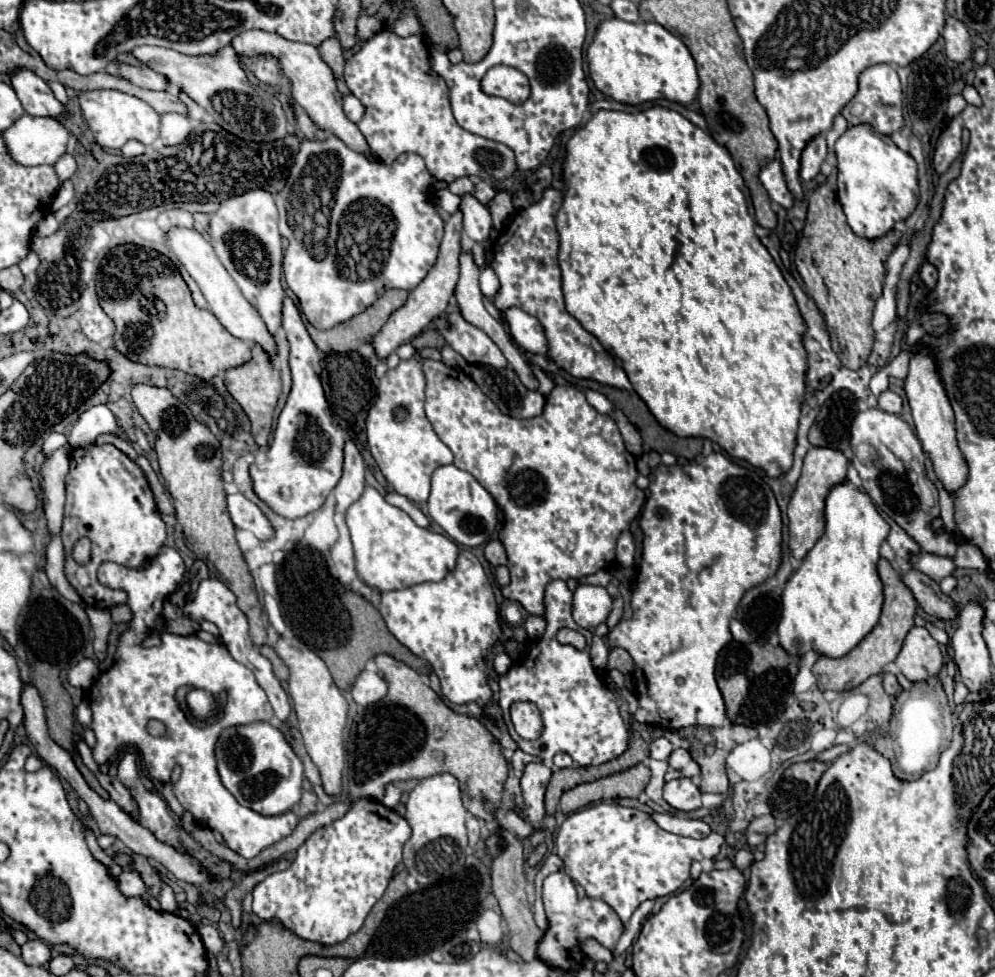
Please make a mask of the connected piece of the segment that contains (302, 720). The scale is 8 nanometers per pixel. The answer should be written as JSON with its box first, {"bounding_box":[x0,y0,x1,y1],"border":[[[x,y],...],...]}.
{"bounding_box":[273,637,347,797],"border":[[[279,637],[273,649],[291,671],[289,695],[293,699],[293,707],[299,719],[299,729],[305,741],[305,749],[321,773],[325,793],[331,797],[339,797],[343,793],[341,773],[345,765],[343,729],[345,729],[345,719],[347,719],[347,701],[337,689],[337,685],[333,683],[327,665],[313,651],[309,651],[305,643],[301,643],[299,639]]]}

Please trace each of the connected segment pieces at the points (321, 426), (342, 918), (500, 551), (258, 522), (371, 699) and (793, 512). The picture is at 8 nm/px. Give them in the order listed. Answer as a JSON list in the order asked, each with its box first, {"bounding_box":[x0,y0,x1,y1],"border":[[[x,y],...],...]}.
[{"bounding_box":[251,297,347,519],"border":[[[287,297],[283,303],[283,329],[291,345],[289,367],[291,367],[291,393],[279,415],[273,443],[269,445],[263,459],[251,465],[251,479],[255,493],[281,517],[297,519],[319,509],[327,495],[341,479],[343,467],[343,443],[347,433],[329,413],[325,391],[319,379],[321,357],[317,345],[311,341],[301,315],[293,301]]]},{"bounding_box":[253,799,411,945],"border":[[[357,799],[351,809],[337,821],[319,827],[299,849],[289,869],[269,875],[253,889],[253,913],[265,921],[279,919],[287,929],[307,941],[321,945],[335,945],[357,933],[366,920],[371,907],[381,899],[393,877],[395,867],[401,863],[401,851],[411,837],[409,823],[375,799]]]},{"bounding_box":[485,539,507,567],"border":[[[491,539],[487,545],[485,545],[485,557],[487,561],[497,567],[497,565],[507,565],[507,555],[505,555],[505,549],[501,545],[499,539]]]},{"bounding_box":[227,493,275,541],"border":[[[241,493],[229,495],[227,497],[227,509],[229,509],[231,521],[235,523],[237,529],[251,531],[261,541],[267,541],[273,537],[273,533],[275,533],[273,525],[269,523],[265,513],[255,503],[251,503],[245,495],[241,495]]]},{"bounding_box":[351,669,387,707],"border":[[[365,669],[359,673],[357,681],[353,683],[351,695],[353,695],[353,701],[357,705],[367,707],[367,705],[381,701],[387,695],[387,683],[379,673]]]},{"bounding_box":[789,447,849,559],"border":[[[811,447],[803,461],[803,473],[789,501],[789,547],[795,559],[803,559],[805,553],[815,545],[817,537],[825,533],[825,497],[829,491],[847,479],[849,459],[831,447]]]}]

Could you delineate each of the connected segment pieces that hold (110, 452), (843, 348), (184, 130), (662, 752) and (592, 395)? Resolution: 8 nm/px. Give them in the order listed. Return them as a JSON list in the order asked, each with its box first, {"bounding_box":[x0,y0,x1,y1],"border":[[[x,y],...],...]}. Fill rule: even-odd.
[{"bounding_box":[61,445,167,609],"border":[[[89,445],[71,453],[71,469],[65,477],[67,503],[61,529],[61,541],[65,545],[65,573],[69,583],[77,589],[81,599],[95,609],[111,609],[127,603],[123,591],[113,591],[97,581],[97,567],[103,561],[123,563],[131,569],[141,569],[153,559],[167,537],[167,527],[157,511],[149,483],[135,461],[125,457],[113,445]],[[89,537],[93,543],[93,555],[87,565],[77,565],[71,559],[71,551],[77,539]]]},{"bounding_box":[795,177,899,369],"border":[[[835,177],[815,189],[809,197],[809,211],[795,253],[795,267],[807,285],[807,293],[823,311],[831,335],[833,351],[847,369],[861,369],[873,349],[875,331],[871,327],[875,301],[881,297],[885,279],[885,261],[893,253],[899,235],[895,231],[875,241],[857,237],[843,215],[835,191]]]},{"bounding_box":[161,113,191,145],"border":[[[167,113],[161,115],[161,141],[163,145],[179,145],[191,133],[191,123],[185,115]]]},{"bounding_box":[651,737,673,759],"border":[[[665,737],[655,739],[651,745],[651,757],[653,759],[667,759],[671,755],[671,751],[673,751],[673,745]]]},{"bounding_box":[587,391,613,413],"border":[[[587,391],[587,401],[589,401],[589,405],[593,405],[599,413],[611,413],[611,409],[613,409],[613,403],[603,395],[603,393],[599,393],[599,391]]]}]

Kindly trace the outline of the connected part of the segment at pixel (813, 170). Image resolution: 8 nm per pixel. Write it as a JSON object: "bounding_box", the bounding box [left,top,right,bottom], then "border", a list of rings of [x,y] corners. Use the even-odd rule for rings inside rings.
{"bounding_box":[799,135,827,181],"border":[[[815,135],[815,137],[805,145],[805,149],[801,151],[799,177],[801,177],[803,181],[813,179],[813,177],[819,173],[819,167],[821,167],[821,163],[823,163],[825,155],[827,155],[825,137],[823,137],[823,135]]]}

